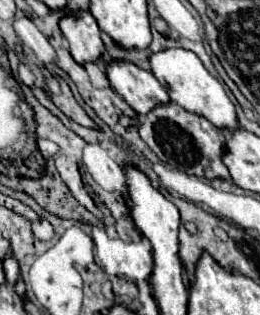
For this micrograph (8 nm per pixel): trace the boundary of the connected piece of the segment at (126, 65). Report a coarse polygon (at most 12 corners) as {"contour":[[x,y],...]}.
{"contour":[[127,59],[105,73],[141,115],[169,101],[155,75]]}

